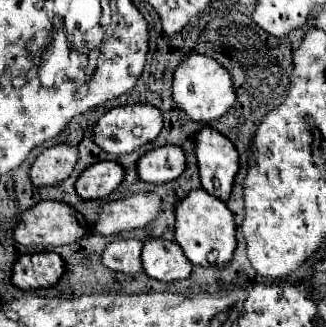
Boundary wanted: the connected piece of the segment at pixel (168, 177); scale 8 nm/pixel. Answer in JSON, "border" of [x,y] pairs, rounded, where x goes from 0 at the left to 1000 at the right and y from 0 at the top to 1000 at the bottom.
{"border":[[[488,450],[457,468],[445,468],[420,492],[420,541],[445,560],[518,560],[543,547],[561,529],[567,511],[567,474],[549,450]]]}

